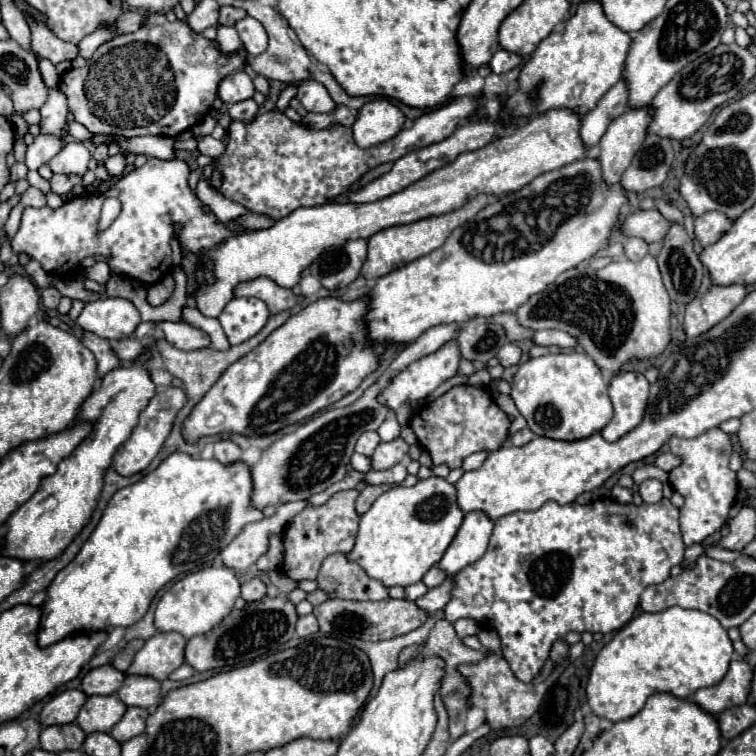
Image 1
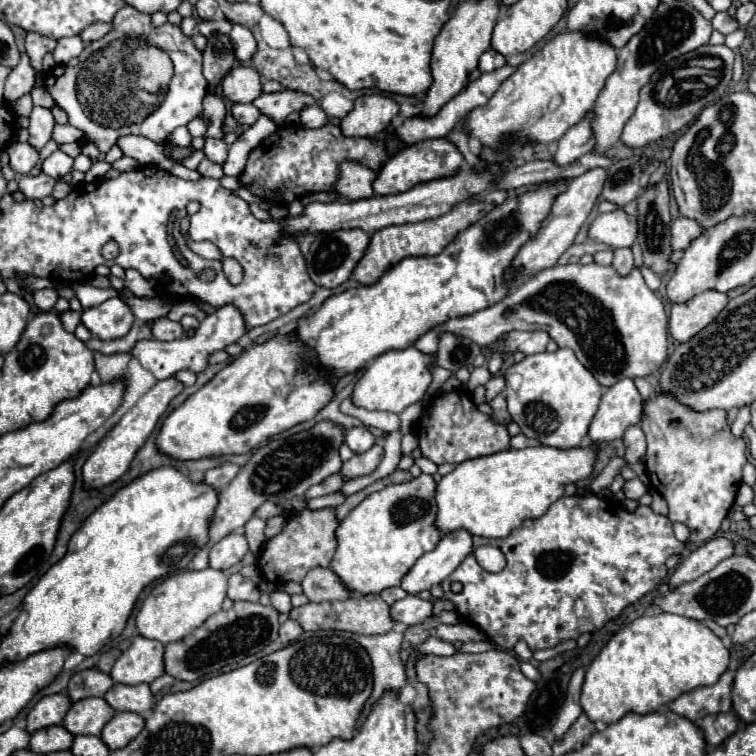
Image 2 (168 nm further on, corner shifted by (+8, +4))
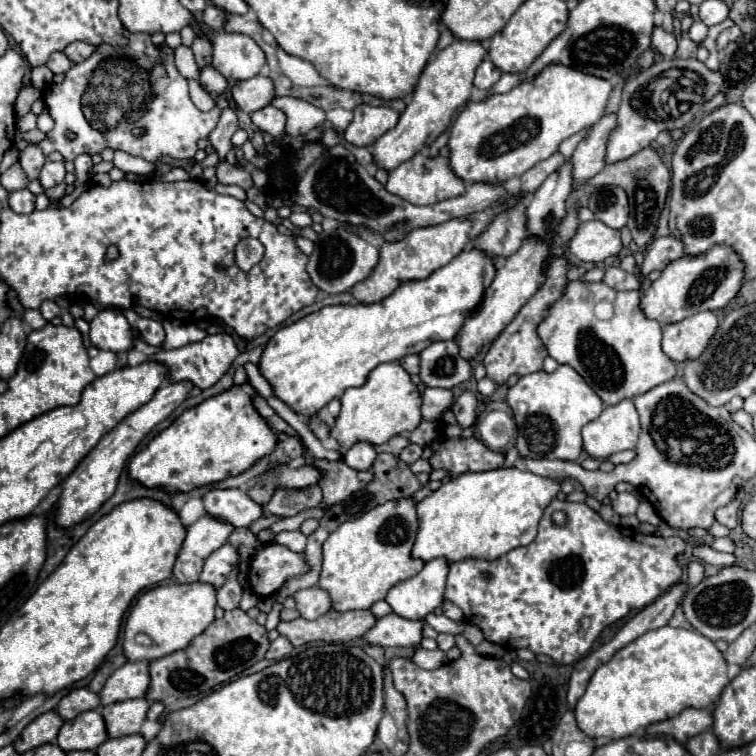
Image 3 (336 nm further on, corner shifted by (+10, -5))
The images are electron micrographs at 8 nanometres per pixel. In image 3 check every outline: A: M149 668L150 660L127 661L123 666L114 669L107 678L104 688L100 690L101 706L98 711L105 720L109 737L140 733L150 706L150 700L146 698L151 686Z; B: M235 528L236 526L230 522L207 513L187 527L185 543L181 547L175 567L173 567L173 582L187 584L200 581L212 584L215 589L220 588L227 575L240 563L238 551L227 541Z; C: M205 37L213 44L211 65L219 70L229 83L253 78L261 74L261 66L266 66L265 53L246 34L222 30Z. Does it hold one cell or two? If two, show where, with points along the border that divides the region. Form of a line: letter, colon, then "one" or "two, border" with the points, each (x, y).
A: two, border (145, 697), (123, 699), (101, 705)
B: two, border (227, 543), (225, 542), (215, 549), (204, 560), (199, 580)
C: one

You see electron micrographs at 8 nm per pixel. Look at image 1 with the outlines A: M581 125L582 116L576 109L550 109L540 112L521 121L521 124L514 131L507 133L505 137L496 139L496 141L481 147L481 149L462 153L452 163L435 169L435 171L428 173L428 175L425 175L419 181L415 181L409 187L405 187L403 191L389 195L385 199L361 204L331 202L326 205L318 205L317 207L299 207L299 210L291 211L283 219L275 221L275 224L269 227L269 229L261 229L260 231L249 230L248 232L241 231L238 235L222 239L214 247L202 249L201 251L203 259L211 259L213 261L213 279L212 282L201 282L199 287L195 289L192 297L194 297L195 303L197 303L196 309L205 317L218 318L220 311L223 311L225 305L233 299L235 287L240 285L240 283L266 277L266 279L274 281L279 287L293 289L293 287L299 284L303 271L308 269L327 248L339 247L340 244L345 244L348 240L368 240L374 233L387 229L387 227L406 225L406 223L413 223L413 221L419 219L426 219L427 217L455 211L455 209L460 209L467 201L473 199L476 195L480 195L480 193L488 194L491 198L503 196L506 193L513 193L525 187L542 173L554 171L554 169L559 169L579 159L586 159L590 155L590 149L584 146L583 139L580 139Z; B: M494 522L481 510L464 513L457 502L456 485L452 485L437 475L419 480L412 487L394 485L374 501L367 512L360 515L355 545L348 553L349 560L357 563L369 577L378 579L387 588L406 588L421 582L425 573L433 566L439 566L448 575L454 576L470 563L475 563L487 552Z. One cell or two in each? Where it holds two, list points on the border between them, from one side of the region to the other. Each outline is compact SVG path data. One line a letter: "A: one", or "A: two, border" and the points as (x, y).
A: one
B: two, border (466, 513), (452, 540), (438, 561), (438, 565)

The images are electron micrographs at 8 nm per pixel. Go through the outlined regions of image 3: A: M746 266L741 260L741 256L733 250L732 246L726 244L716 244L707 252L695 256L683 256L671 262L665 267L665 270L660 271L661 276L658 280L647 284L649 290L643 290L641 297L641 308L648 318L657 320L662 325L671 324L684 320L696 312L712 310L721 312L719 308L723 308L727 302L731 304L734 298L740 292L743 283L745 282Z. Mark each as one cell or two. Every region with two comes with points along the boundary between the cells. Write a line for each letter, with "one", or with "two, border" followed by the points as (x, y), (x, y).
A: one

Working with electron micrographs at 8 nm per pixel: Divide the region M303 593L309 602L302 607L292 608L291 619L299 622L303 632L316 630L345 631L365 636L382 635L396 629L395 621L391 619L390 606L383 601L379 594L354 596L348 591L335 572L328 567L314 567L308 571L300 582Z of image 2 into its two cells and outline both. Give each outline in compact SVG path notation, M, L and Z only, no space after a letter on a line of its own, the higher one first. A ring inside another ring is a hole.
M314 567L300 582L303 593L309 602L347 600L354 596L348 591L335 572L328 567Z
M379 594L353 596L347 600L322 601L322 603L307 602L302 607L292 608L289 617L299 622L303 632L316 630L345 631L365 636L382 635L396 629L395 621L391 619L390 606Z

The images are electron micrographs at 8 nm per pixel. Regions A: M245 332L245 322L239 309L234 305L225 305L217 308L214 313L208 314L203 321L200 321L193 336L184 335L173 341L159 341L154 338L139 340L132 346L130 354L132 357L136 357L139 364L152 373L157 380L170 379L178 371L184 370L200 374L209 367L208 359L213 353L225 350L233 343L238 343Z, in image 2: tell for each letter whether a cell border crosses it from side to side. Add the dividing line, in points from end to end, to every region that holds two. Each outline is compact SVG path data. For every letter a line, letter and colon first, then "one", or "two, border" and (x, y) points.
A: one

